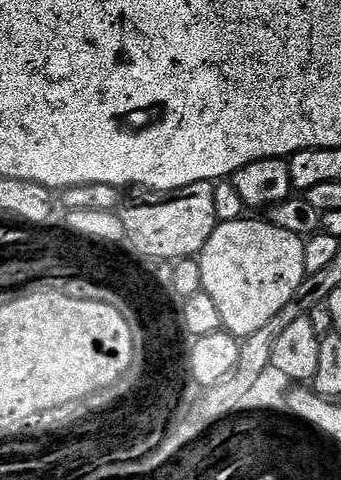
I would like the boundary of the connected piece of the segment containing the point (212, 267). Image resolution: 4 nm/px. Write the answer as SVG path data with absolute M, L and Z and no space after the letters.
M244 216L232 222L220 222L213 236L209 236L209 244L197 255L202 291L213 298L223 321L222 329L240 340L265 328L293 300L308 276L304 239L255 218L258 217Z

